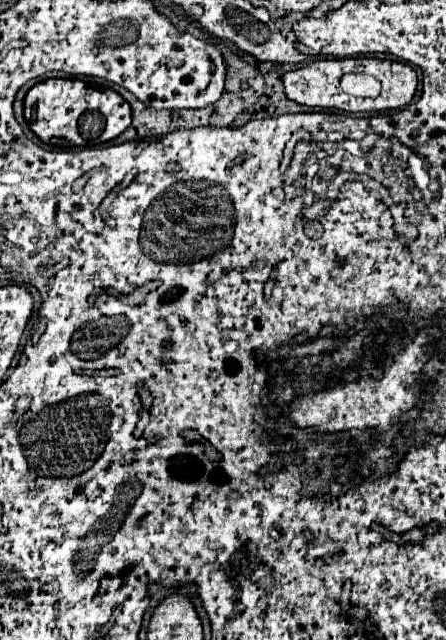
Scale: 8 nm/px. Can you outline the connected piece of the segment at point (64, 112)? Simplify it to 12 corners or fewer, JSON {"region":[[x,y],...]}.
{"region":[[48,78],[24,98],[42,140],[96,146],[132,122],[112,88]]}

